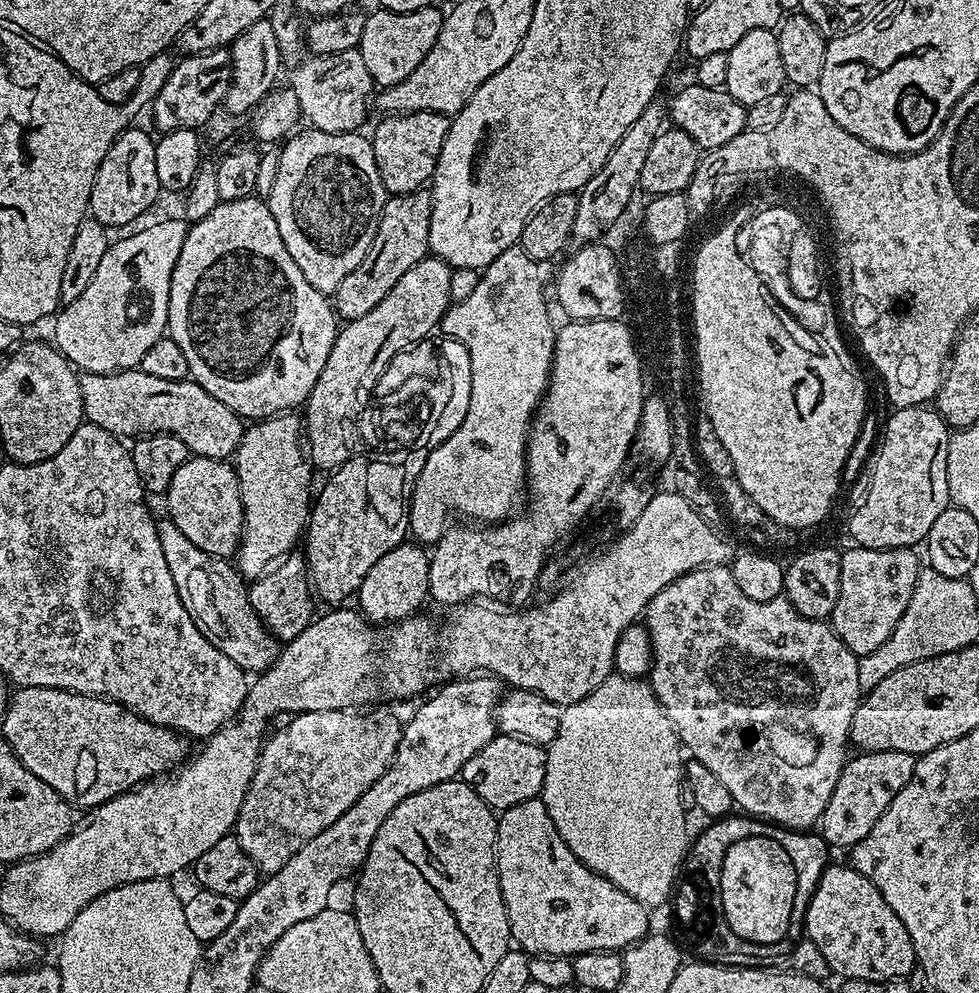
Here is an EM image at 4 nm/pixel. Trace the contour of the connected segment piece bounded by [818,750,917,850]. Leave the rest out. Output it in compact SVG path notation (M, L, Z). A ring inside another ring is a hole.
M898 750L860 752L853 755L845 763L842 774L838 778L838 784L834 786L834 792L830 794L830 802L826 802L826 810L820 815L818 831L824 837L824 841L833 849L844 848L844 850L851 850L858 842L862 842L862 838L866 838L866 834L874 830L874 822L878 822L878 818L886 814L890 802L894 802L894 794L898 794L898 790L902 790L902 786L910 782L916 762L917 757Z

